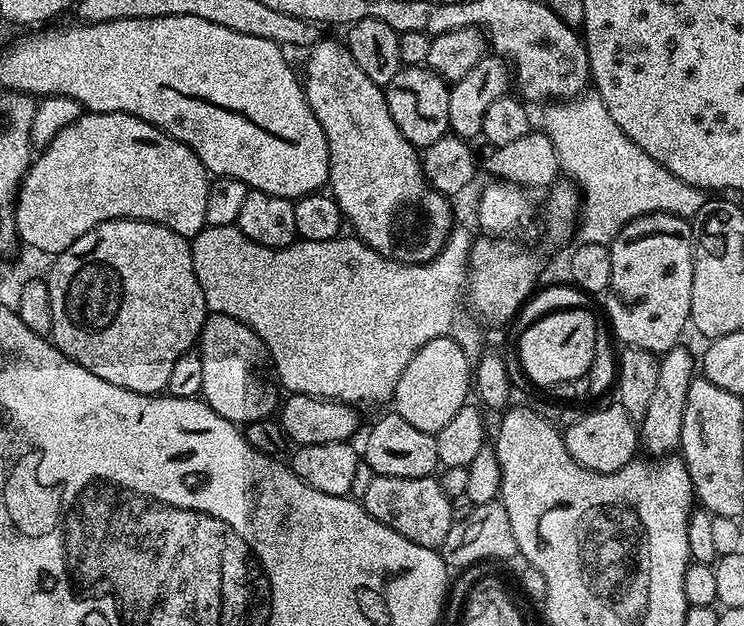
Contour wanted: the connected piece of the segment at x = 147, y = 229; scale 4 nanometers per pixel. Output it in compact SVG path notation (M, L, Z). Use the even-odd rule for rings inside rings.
M107 220L94 226L94 230L82 234L82 238L74 241L66 251L55 257L51 264L52 273L47 273L46 279L50 290L50 310L54 318L50 339L56 348L74 362L78 362L78 366L86 366L90 374L98 374L98 378L106 378L106 382L114 382L114 386L122 386L122 390L134 390L138 394L151 396L163 393L178 354L186 354L186 350L193 348L199 341L204 321L210 315L208 303L202 294L202 285L194 274L191 243L174 230L149 220Z

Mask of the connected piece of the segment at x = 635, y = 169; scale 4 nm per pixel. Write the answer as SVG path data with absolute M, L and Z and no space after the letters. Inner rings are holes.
M581 94L563 102L549 103L545 108L548 109L544 112L542 131L550 138L550 142L554 142L558 150L563 175L574 182L582 193L578 236L580 232L579 239L583 243L611 245L612 239L619 234L622 226L626 226L634 218L651 212L665 212L675 216L694 218L698 210L702 210L706 199L705 189L690 186L690 182L682 182L682 178L670 174L666 166L654 162L654 158L650 158L650 154L642 150L642 146L635 144L618 126L618 122L614 122L614 118L610 118L610 110L606 110L600 96Z

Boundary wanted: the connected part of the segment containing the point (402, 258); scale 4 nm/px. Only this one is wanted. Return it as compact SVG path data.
M322 38L317 44L313 44L311 48L307 49L306 56L308 56L308 61L304 64L304 72L302 68L304 96L308 100L308 105L312 107L314 118L318 118L318 122L326 134L326 142L328 143L327 187L330 189L330 194L338 202L340 213L344 215L344 219L350 225L350 228L352 224L353 230L351 229L351 231L363 244L370 246L378 254L382 254L386 258L397 260L399 264L425 264L427 260L433 260L443 250L444 243L452 235L454 221L452 221L451 202L453 201L447 195L440 193L439 190L432 188L424 176L421 153L410 142L406 142L406 138L402 138L402 130L398 130L398 126L394 126L394 118L390 118L390 110L386 106L383 87L370 82L370 78L366 78L366 74L362 74L362 69L358 66L358 62L354 62L347 43L340 41L339 44L336 40Z

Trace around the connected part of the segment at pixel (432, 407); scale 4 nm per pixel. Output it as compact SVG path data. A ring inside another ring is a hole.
M450 336L434 338L406 362L406 370L402 370L402 378L398 378L394 411L406 418L410 426L435 434L454 418L454 414L458 414L458 410L462 410L464 404L469 403L473 384L474 368L460 343Z

